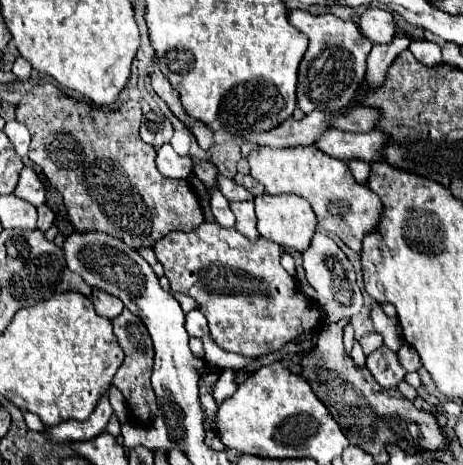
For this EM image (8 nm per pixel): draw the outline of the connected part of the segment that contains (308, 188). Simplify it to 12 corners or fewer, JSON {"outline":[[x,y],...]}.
{"outline":[[258,147],[250,175],[304,197],[318,227],[360,251],[380,197],[318,147]]}

